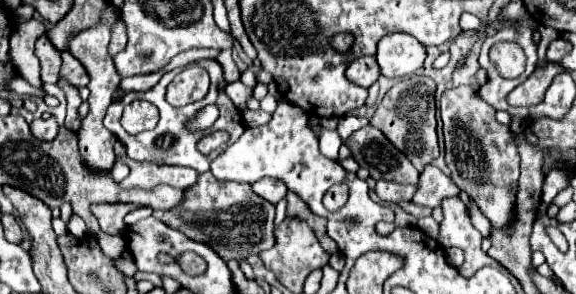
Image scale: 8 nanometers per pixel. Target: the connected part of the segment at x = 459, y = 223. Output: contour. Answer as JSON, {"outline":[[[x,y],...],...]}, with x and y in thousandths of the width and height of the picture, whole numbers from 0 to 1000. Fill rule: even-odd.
{"outline":[[[795,670],[771,677],[767,684],[771,711],[771,752],[764,765],[764,833],[781,833],[781,840],[799,840],[809,867],[806,901],[795,915],[802,935],[823,935],[830,915],[840,901],[858,901],[868,908],[865,888],[847,874],[837,854],[837,799],[823,779],[809,731],[809,704]]]}

